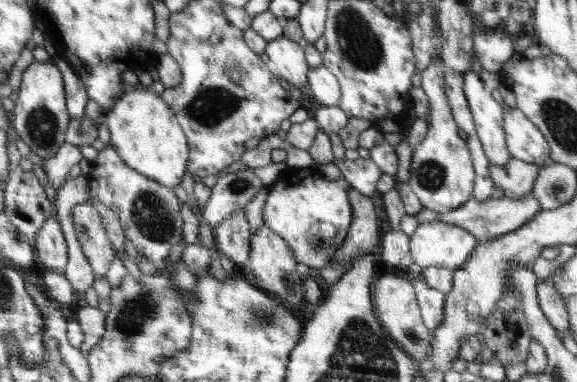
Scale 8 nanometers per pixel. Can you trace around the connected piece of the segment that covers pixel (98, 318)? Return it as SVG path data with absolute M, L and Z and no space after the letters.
M85 303L76 306L76 315L83 334L84 342L81 346L82 353L86 358L86 354L99 344L99 340L105 333L106 314L101 312L99 308L93 308Z

